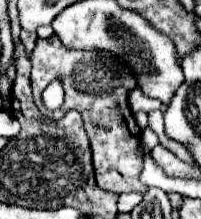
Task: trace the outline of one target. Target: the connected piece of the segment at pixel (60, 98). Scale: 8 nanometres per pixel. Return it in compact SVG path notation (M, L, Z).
M59 79L51 82L43 91L42 99L49 110L59 109L64 102L64 90Z

